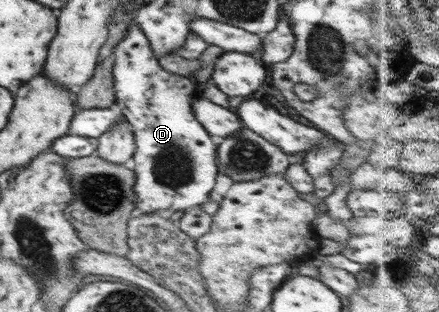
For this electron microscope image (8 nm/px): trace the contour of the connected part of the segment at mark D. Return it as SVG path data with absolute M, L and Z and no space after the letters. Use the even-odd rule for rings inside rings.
M128 22L128 30L125 38L115 48L115 64L112 74L114 79L115 102L121 108L121 114L128 120L128 124L134 133L135 153L130 167L135 172L135 211L138 214L151 214L151 212L176 211L199 207L210 199L209 193L213 190L217 180L218 163L217 139L205 132L205 128L199 124L191 103L198 96L198 88L187 78L167 70L164 70L158 58L154 57L150 50L149 42L141 31L137 22Z

